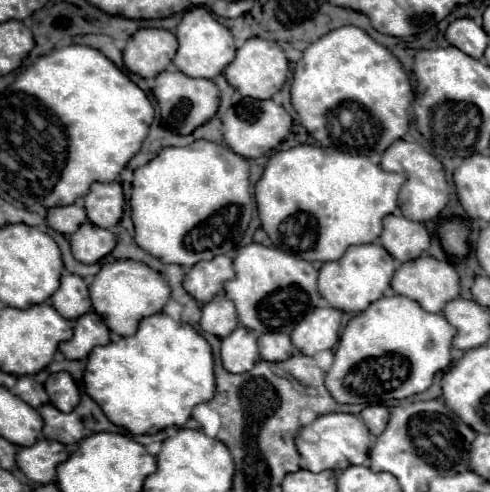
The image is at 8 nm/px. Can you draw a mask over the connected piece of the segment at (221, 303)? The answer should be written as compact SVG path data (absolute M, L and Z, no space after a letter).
M218 296L210 300L208 304L204 304L200 326L218 338L226 338L234 328L238 328L238 316L236 316L234 302L230 302L224 296Z

